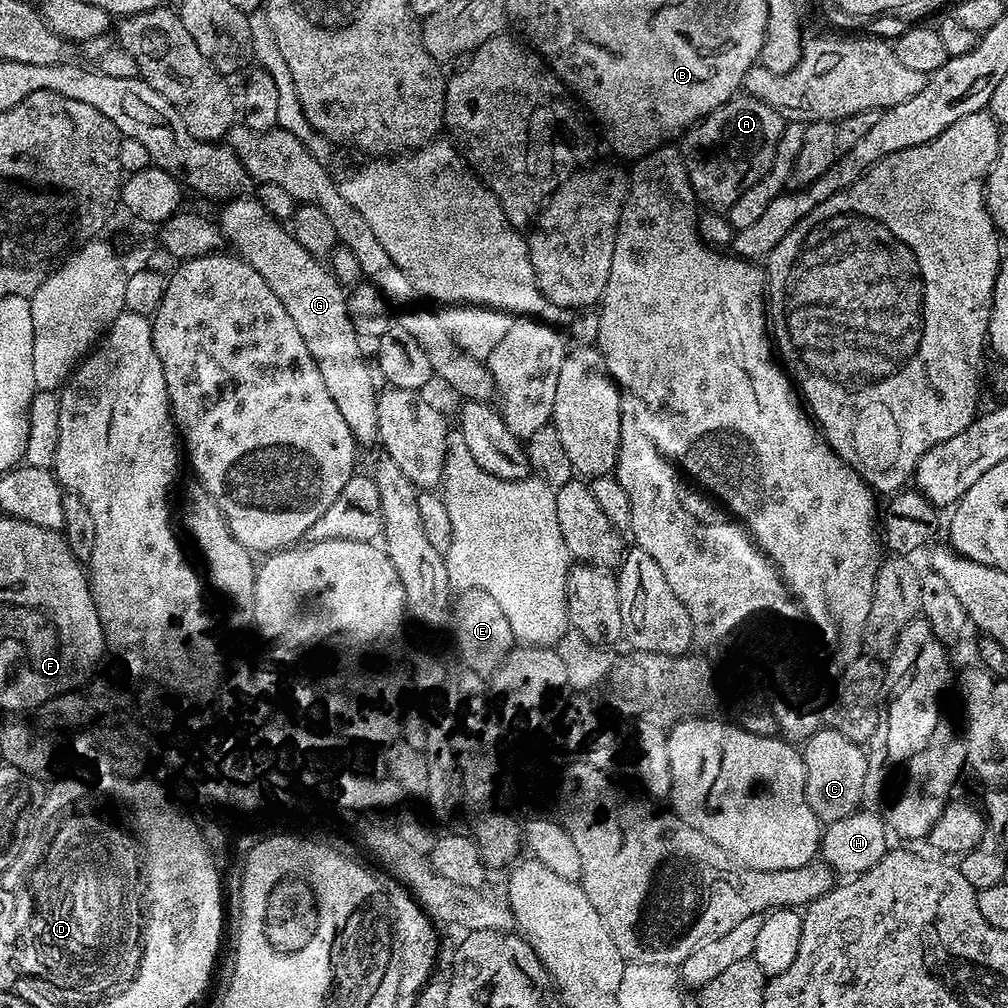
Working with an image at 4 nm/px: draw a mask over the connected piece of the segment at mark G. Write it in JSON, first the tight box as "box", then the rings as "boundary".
{"box":[218,199,378,445],"boundary":[[[230,199],[221,207],[224,209],[220,212],[218,227],[223,239],[237,248],[233,249],[241,260],[254,266],[254,270],[266,278],[266,286],[270,286],[270,290],[278,294],[278,302],[286,306],[294,326],[298,326],[298,334],[302,334],[302,342],[306,342],[306,350],[310,350],[310,358],[314,358],[318,366],[318,374],[322,374],[326,390],[330,390],[334,406],[346,420],[357,445],[375,445],[378,440],[378,388],[372,385],[373,369],[370,364],[368,369],[364,361],[364,352],[360,349],[362,340],[351,324],[345,289],[325,265],[324,268],[320,265],[323,263],[317,257],[298,246],[291,231],[273,219],[258,199],[248,199]]]}

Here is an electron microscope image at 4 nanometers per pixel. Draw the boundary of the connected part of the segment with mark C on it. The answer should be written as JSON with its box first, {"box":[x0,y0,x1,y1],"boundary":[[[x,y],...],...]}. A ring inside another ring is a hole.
{"box":[803,726,868,822],"boundary":[[[823,726],[803,741],[804,789],[806,802],[810,802],[810,810],[821,822],[846,818],[846,814],[857,811],[861,807],[860,799],[866,796],[868,783],[868,753],[863,747],[850,738],[842,738],[838,730],[830,730]]]}

